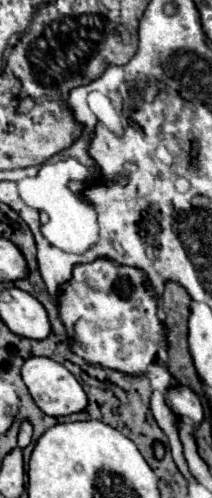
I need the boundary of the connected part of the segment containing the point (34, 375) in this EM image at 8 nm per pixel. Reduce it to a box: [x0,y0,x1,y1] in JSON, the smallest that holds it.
[22,358,88,416]

